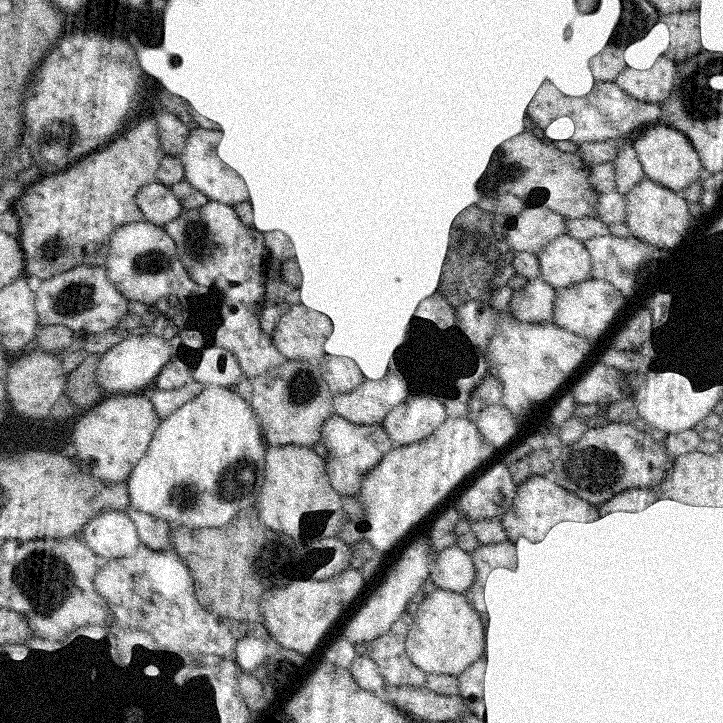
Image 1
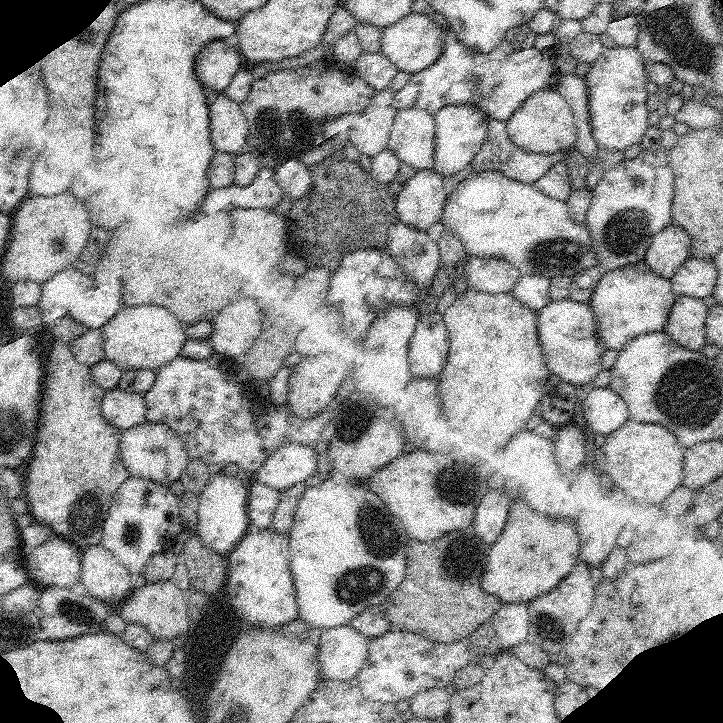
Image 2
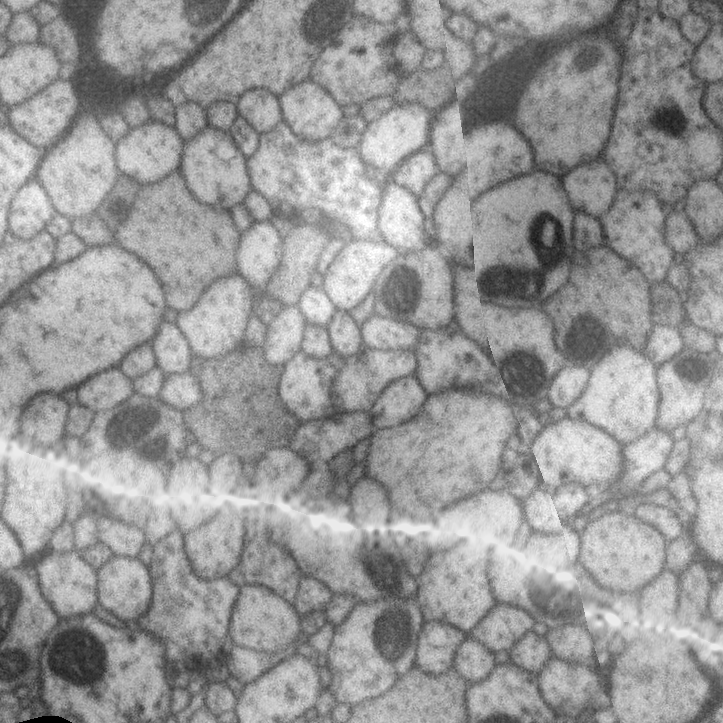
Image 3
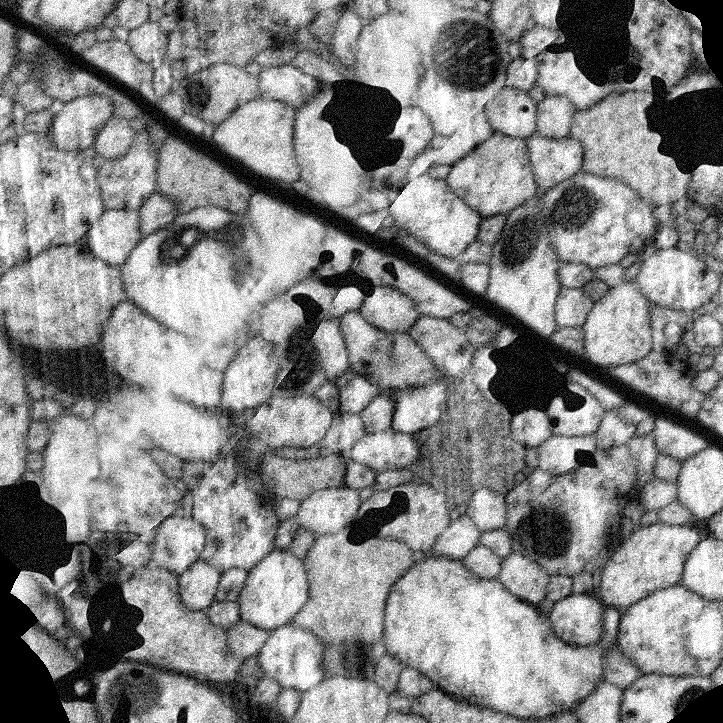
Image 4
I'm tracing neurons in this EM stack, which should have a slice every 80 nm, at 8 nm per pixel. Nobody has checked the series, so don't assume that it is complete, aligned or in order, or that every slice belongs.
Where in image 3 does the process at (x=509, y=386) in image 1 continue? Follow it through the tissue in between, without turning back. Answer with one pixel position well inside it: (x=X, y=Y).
(x=348, y=552)

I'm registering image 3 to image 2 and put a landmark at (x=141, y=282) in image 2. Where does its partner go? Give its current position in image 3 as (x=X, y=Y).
(x=167, y=194)

